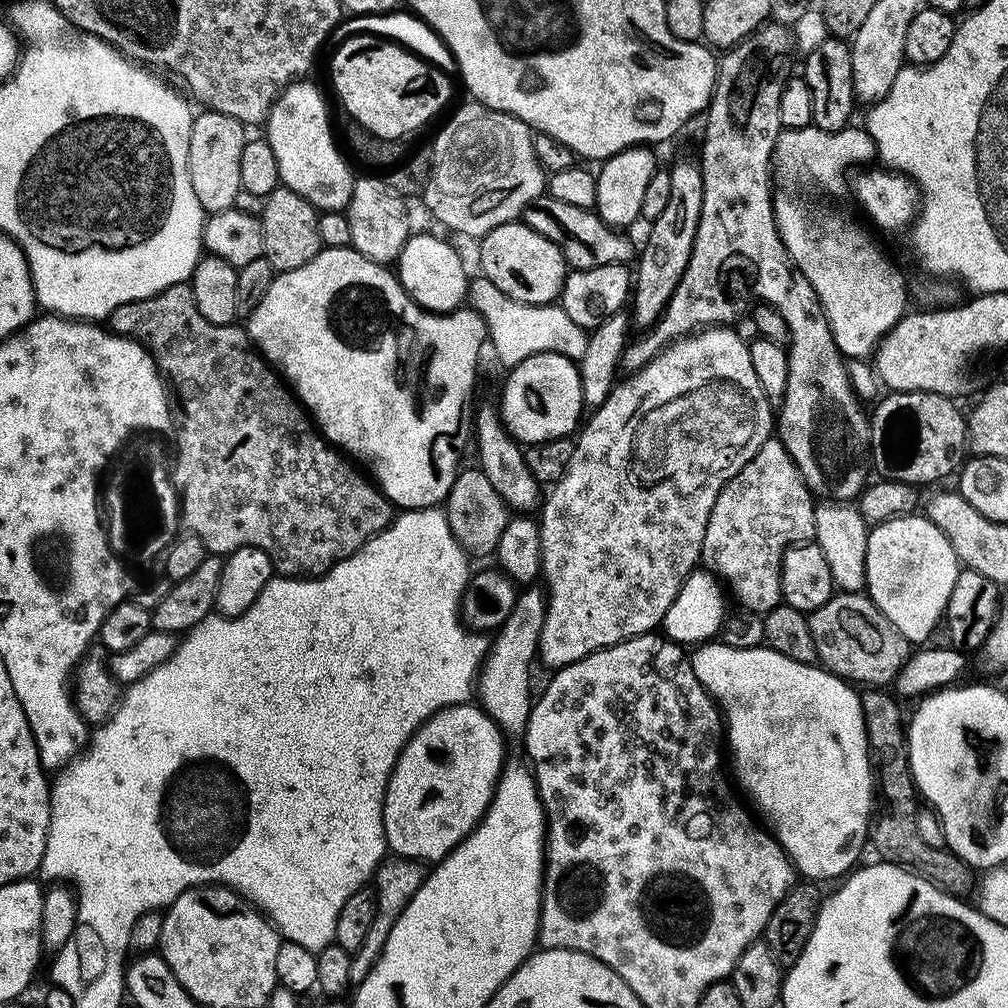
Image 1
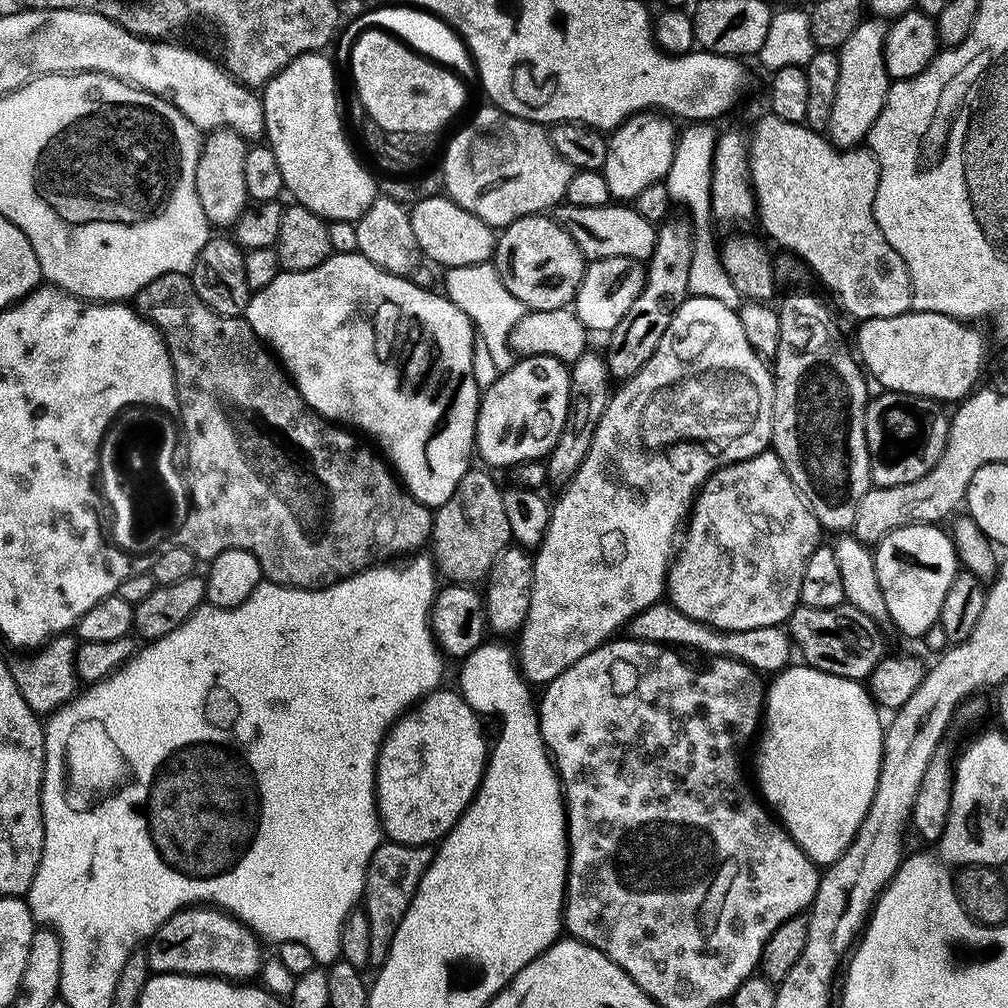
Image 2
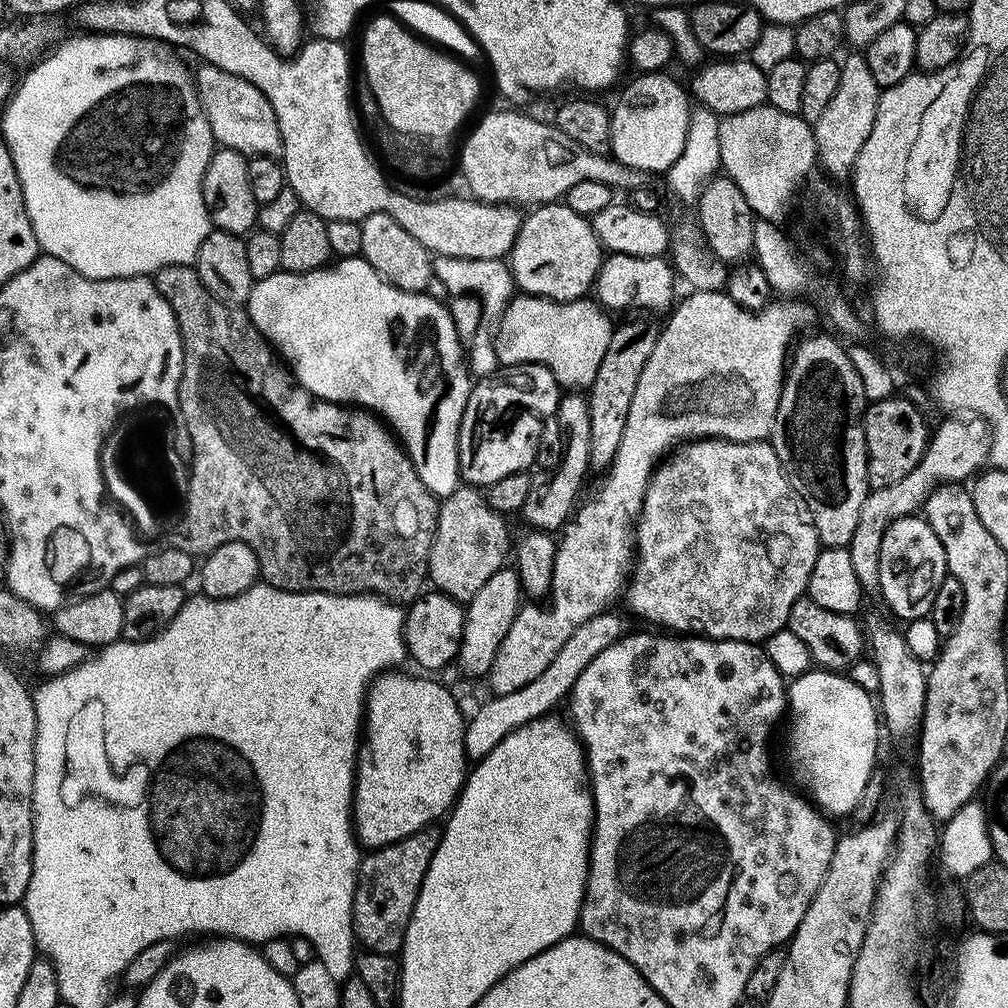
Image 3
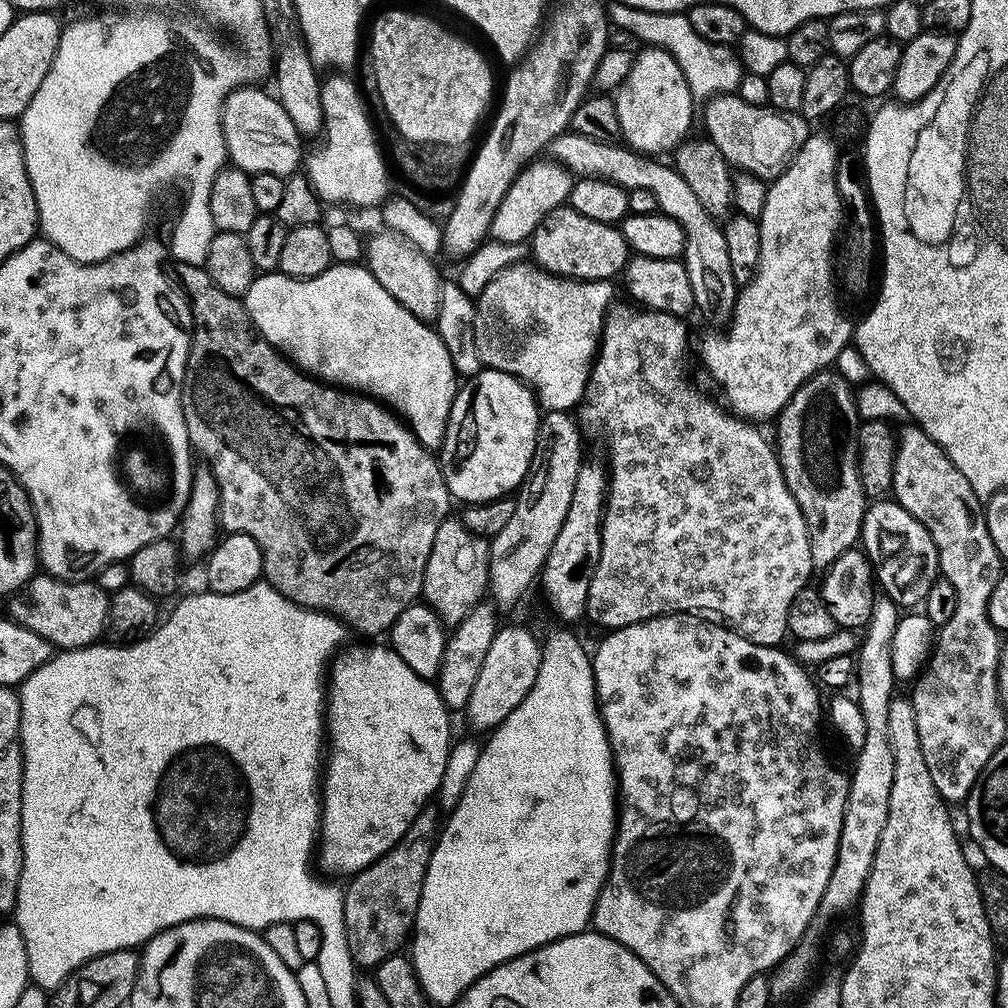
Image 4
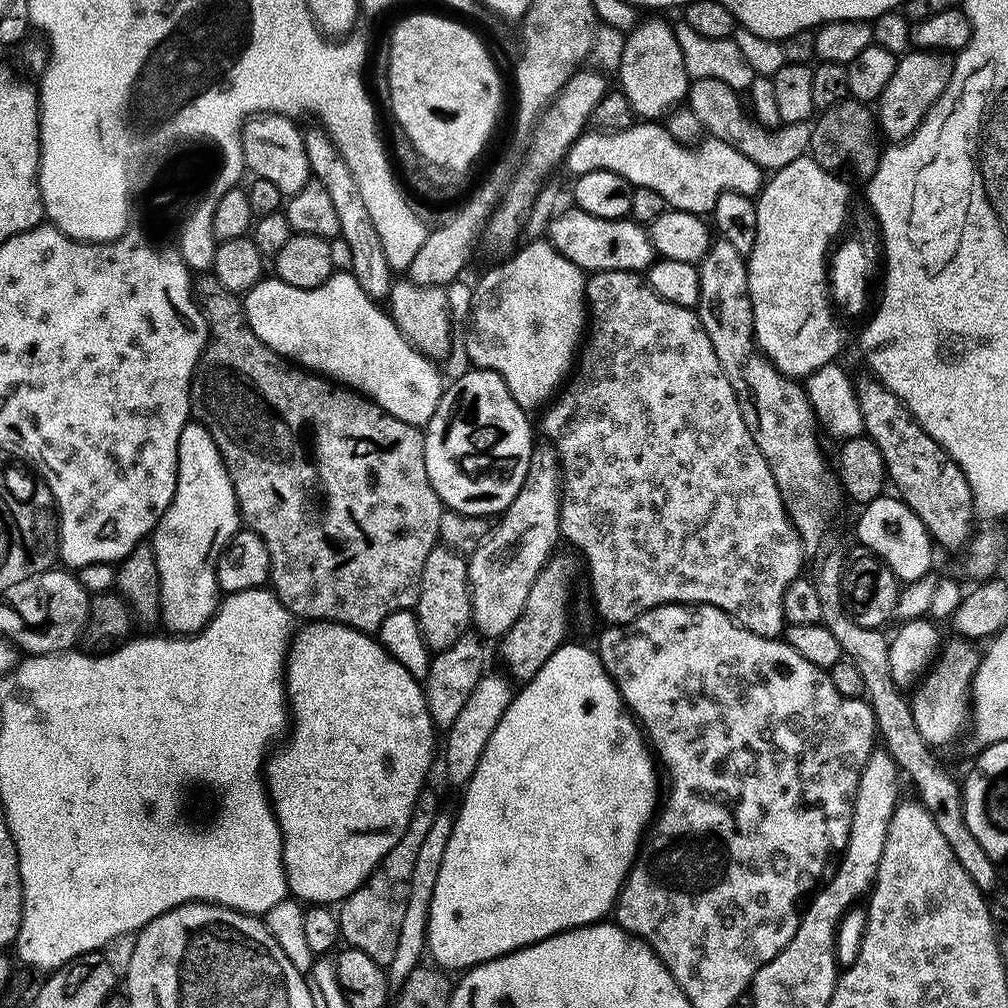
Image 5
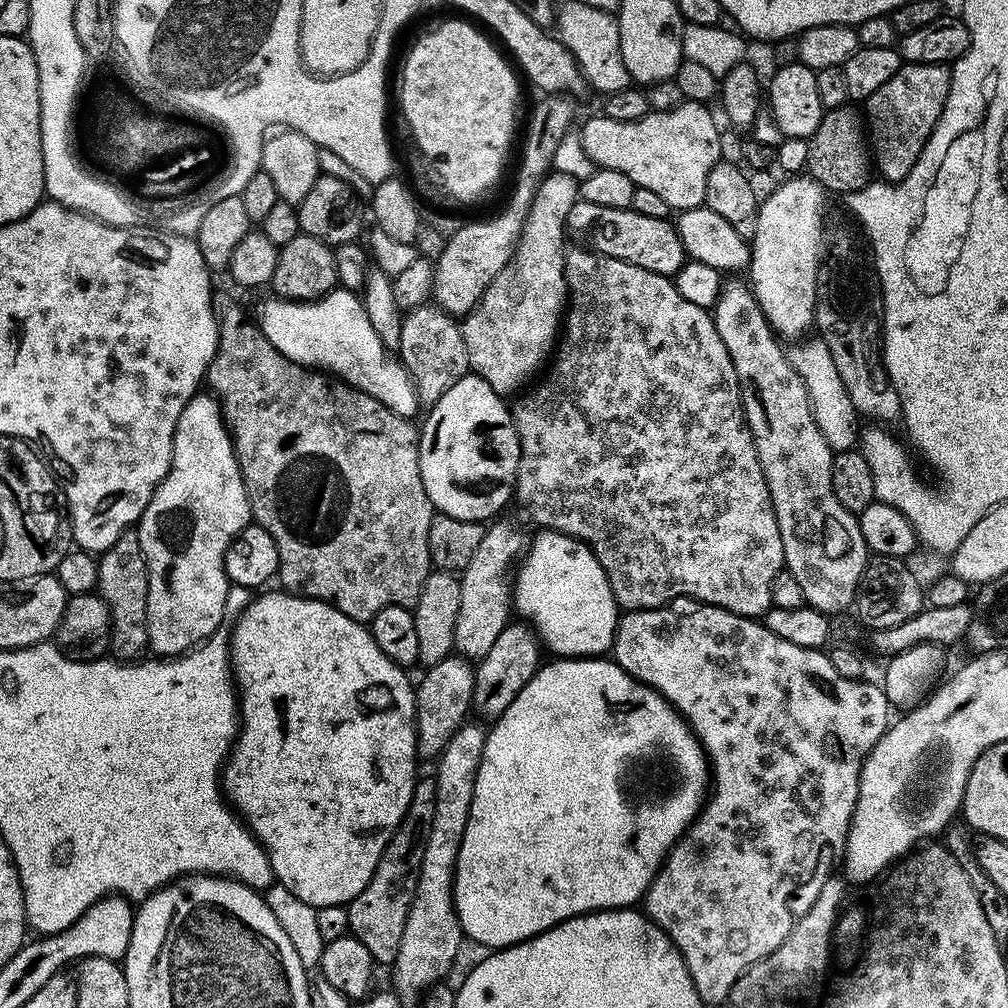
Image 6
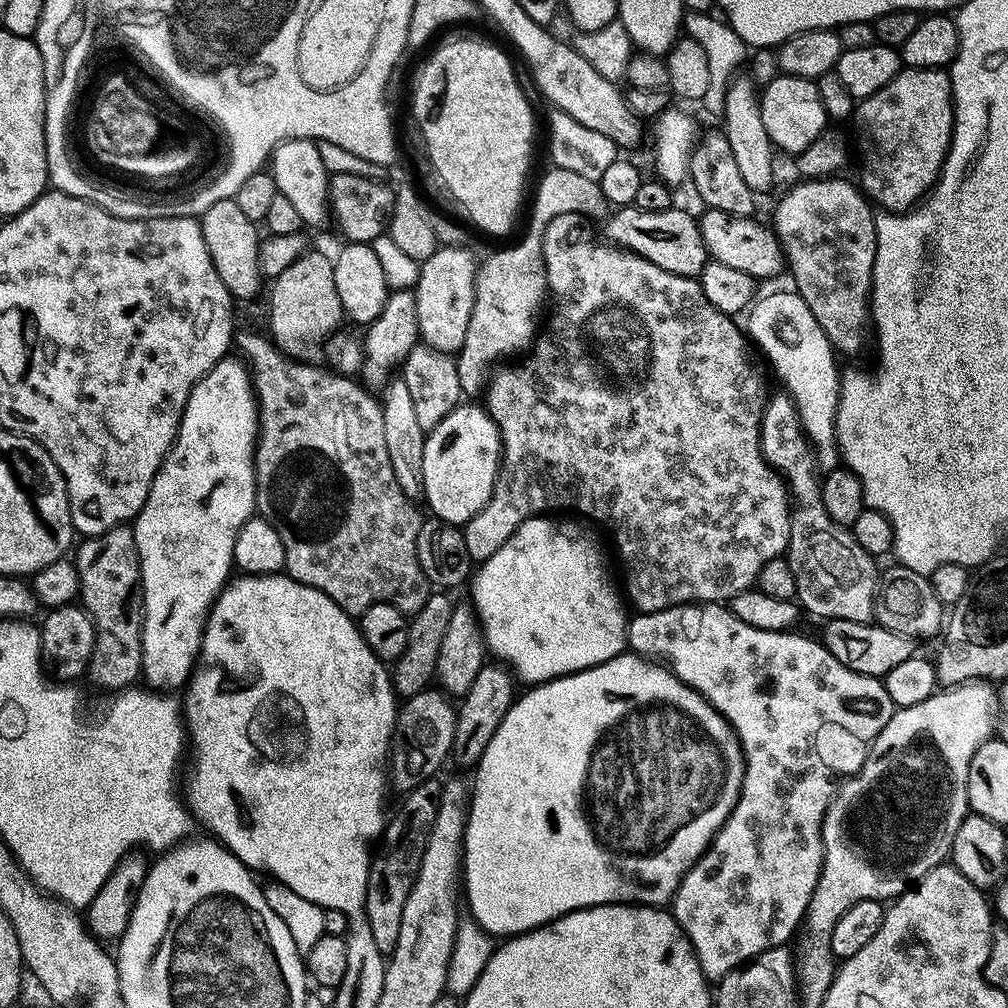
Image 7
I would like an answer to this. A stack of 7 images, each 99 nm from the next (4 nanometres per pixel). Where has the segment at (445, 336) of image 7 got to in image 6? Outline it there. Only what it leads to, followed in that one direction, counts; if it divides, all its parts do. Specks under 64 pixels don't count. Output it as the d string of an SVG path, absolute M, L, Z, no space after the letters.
M544 94L539 97L536 109L528 120L528 133L524 136L524 157L520 160L520 169L516 172L516 189L501 212L493 214L489 220L476 220L473 224L464 224L447 237L440 257L435 257L434 300L453 318L464 318L475 309L484 297L485 290L494 282L504 265L512 261L520 236L524 233L524 224L528 214L536 203L536 191L545 176L553 167L555 151L565 135L573 127L572 119L576 108L564 94Z

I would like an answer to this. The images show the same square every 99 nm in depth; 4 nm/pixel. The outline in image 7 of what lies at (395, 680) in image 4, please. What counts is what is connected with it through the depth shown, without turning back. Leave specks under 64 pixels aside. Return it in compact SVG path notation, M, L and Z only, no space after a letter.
M240 574L231 582L225 584L219 596L217 596L216 600L212 603L212 611L209 612L208 620L204 624L204 637L200 643L200 654L192 669L192 674L186 685L186 691L183 695L184 694L185 696L182 696L182 715L186 725L186 736L190 741L190 756L192 752L192 760L196 763L196 772L192 772L188 776L188 796L186 792L186 804L193 817L195 817L199 823L201 820L201 822L213 832L209 833L211 833L219 843L223 844L224 847L229 848L247 868L253 869L257 873L269 872L270 875L268 876L271 877L273 881L284 883L286 886L290 887L290 889L294 890L294 893L300 894L303 898L309 899L310 902L316 903L320 908L342 910L342 914L348 916L348 931L346 933L346 939L348 941L346 962L348 965L346 966L346 978L342 978L338 989L339 995L369 996L369 998L380 996L382 994L382 982L384 981L386 956L385 953L378 950L377 944L374 943L374 934L370 934L370 926L368 925L368 919L364 913L364 903L366 902L366 886L368 885L368 868L372 865L372 858L374 855L372 843L374 843L375 840L379 841L381 839L382 833L386 827L386 815L384 816L384 784L386 788L386 765L390 759L392 733L396 730L396 714L398 711L398 697L395 688L392 687L392 677L389 669L386 667L385 661L378 659L370 650L370 646L366 646L357 621L341 610L333 600L326 598L326 594L322 594L318 590L314 590L305 584L299 584L297 580L291 580L287 574L273 574L270 576Z

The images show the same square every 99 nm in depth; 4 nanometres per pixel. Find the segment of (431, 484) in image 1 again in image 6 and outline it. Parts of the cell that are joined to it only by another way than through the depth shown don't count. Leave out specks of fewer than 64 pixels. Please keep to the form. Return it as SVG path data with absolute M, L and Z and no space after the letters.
M337 286L319 300L286 300L271 298L260 308L258 327L260 333L279 350L286 358L305 368L323 370L333 377L339 378L351 388L370 394L378 402L382 402L394 414L405 418L415 417L416 407L421 407L422 401L416 394L416 381L411 373L404 368L395 355L384 347L382 338L370 326L370 318L364 309L363 299L355 291L343 286Z

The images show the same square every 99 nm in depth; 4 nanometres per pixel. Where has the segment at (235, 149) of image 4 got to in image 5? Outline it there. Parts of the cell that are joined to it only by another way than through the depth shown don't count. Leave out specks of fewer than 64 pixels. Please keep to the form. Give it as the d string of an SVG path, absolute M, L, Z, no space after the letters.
M257 114L244 121L240 133L241 148L244 151L244 162L253 177L274 182L278 190L290 197L312 176L310 162L306 158L306 146L301 129L296 129L296 122L279 114Z

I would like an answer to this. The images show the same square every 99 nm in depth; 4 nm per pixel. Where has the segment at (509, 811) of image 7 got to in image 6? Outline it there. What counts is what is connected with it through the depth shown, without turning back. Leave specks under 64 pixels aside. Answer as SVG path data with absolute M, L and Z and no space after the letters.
M556 658L553 661L553 664L545 663L534 678L530 678L518 698L514 698L508 709L487 729L482 762L474 782L474 798L470 802L470 818L466 822L466 834L462 834L462 850L458 850L452 900L456 903L460 929L469 941L485 944L488 950L520 944L571 916L639 905L669 850L699 816L710 788L710 761L704 748L689 728L688 721L661 692L626 674L626 670L619 668L611 658Z

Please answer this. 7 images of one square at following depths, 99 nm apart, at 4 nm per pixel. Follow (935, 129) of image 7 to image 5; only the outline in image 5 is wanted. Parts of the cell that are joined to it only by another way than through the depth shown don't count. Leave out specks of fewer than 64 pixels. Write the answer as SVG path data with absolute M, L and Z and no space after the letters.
M925 48L909 50L899 57L890 82L886 82L886 90L882 90L879 100L874 104L879 131L885 137L888 135L892 142L903 142L914 135L936 99L946 90L955 65L956 56L953 53L931 52Z

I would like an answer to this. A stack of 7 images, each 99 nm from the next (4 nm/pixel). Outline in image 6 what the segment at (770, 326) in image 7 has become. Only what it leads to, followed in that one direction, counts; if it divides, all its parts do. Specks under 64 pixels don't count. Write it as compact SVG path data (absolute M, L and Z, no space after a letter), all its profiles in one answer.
M819 338L805 339L793 348L796 349L791 349L790 359L810 394L814 422L818 422L818 430L822 430L822 438L826 438L833 453L853 451L858 444L858 417L850 402L850 394L846 394L846 386L842 386L842 378L838 378L838 369L834 366L834 358L830 358L830 350L826 350L824 341Z

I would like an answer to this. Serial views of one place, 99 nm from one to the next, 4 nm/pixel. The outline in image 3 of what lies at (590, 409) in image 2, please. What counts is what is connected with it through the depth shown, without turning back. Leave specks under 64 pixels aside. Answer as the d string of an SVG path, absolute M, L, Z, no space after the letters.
M572 390L561 395L554 413L554 421L564 435L564 457L556 468L556 473L545 484L537 483L530 490L522 509L525 525L533 529L560 530L568 523L577 507L576 495L590 473L590 406L587 395Z

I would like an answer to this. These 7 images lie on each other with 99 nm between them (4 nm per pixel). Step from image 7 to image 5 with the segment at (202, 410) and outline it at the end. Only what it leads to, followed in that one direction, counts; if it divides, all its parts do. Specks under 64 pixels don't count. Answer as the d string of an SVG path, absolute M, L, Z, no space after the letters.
M199 422L185 424L178 438L174 498L150 533L150 547L160 579L160 619L163 627L168 627L165 629L169 633L195 634L212 621L222 596L216 581L216 560L241 528L240 507L236 501L232 479L214 438Z

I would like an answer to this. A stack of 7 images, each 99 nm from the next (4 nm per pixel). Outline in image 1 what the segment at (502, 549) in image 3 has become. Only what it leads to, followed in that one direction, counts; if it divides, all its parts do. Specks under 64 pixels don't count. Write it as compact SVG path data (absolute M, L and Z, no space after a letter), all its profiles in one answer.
M479 467L467 468L457 472L454 486L448 491L446 511L450 530L469 557L491 557L498 546L498 538L502 538L502 530L508 525L510 509Z

